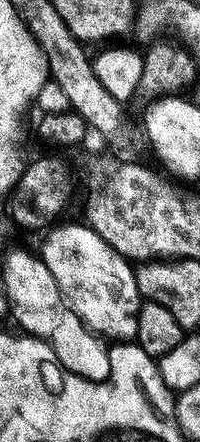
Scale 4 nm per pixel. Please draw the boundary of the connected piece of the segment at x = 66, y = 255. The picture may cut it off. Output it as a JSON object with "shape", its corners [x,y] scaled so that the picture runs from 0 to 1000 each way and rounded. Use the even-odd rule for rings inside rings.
{"shape":[[[395,505],[275,511],[220,541],[195,579],[285,636],[355,704],[440,742],[500,760],[565,762],[575,771],[660,769],[685,749],[680,713],[715,688],[675,611],[475,520]]]}

